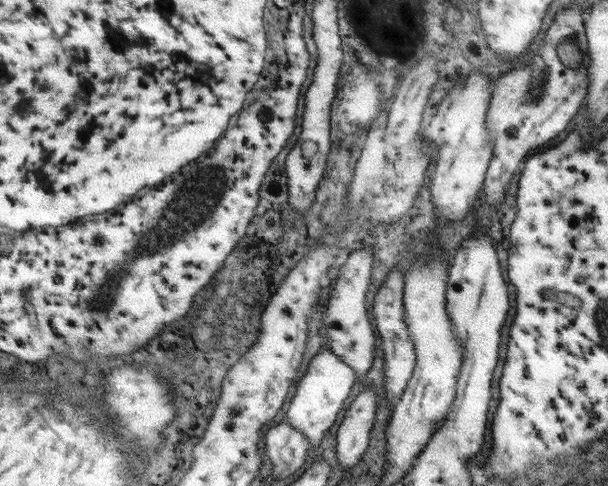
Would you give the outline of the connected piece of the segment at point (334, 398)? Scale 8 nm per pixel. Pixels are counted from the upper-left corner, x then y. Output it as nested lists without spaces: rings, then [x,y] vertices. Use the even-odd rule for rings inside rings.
[[[329,343],[324,344],[320,352],[312,358],[309,369],[300,380],[295,397],[287,412],[290,424],[310,438],[312,448],[321,444],[324,434],[338,418],[346,398],[350,396],[355,378],[356,372],[348,364],[344,364],[340,360],[340,356],[336,356],[332,352],[332,346]]]

